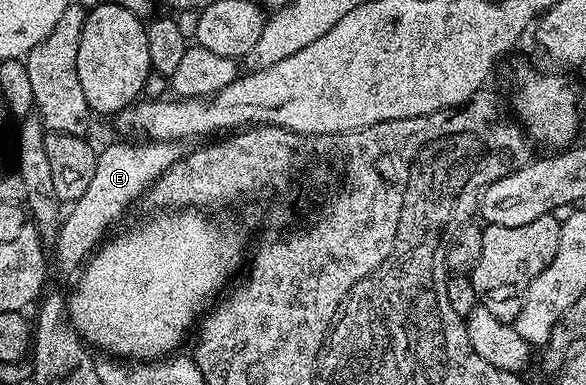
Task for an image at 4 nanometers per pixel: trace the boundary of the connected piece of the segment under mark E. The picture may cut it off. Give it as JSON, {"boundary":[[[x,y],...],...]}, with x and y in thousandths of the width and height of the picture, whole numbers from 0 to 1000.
{"boundary":[[[205,366],[193,371],[164,400],[159,462],[152,475],[150,494],[138,506],[137,517],[123,525],[119,553],[109,561],[94,618],[94,678],[108,699],[133,701],[147,681],[152,660],[177,618],[176,608],[213,548],[213,543],[234,514],[242,514],[246,501],[256,491],[259,475],[285,444],[288,434],[317,405],[319,387],[311,369],[304,366],[244,366],[230,374],[224,366]]]}

